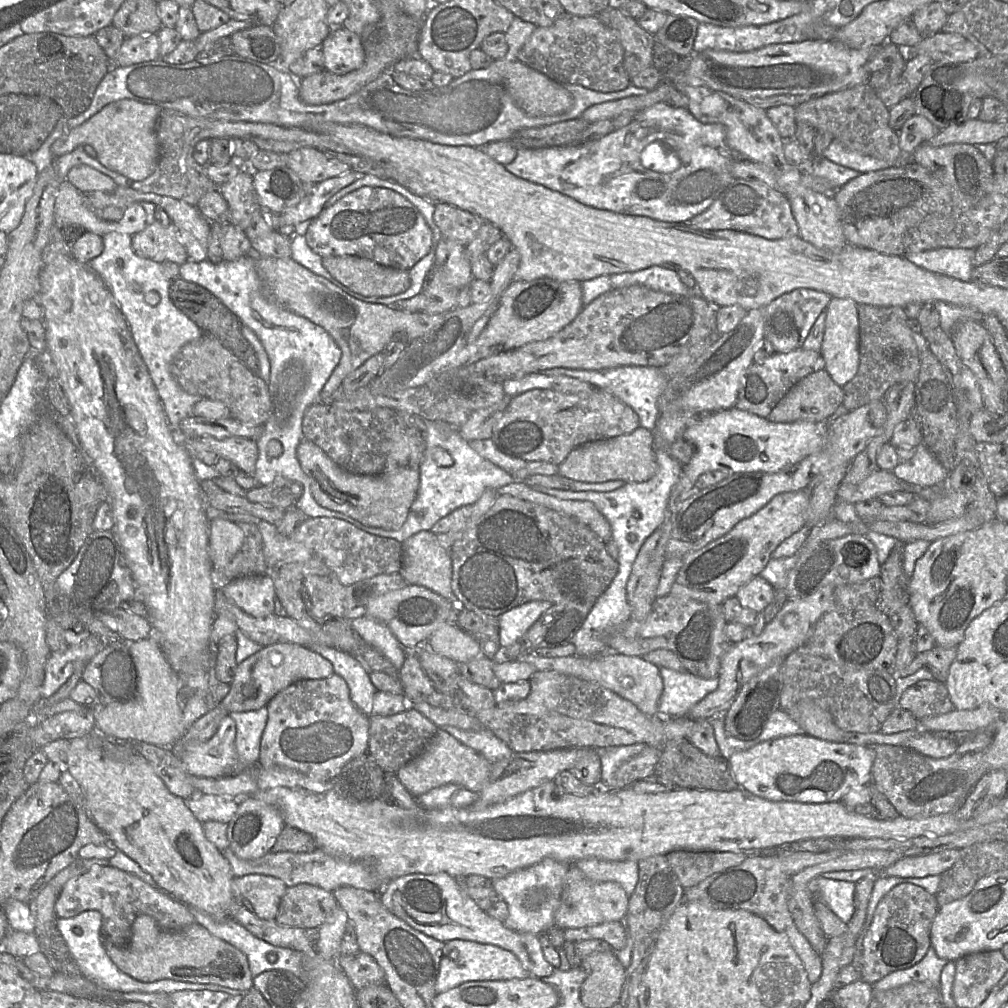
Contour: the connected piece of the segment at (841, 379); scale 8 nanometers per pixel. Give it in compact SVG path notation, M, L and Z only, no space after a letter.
M832 298L827 309L821 355L825 371L843 388L856 375L859 367L859 319L858 304L849 298Z

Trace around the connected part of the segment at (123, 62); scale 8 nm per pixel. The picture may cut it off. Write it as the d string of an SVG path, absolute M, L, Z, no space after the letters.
M146 34L125 38L113 60L113 66L127 67L159 58L159 38L157 34Z

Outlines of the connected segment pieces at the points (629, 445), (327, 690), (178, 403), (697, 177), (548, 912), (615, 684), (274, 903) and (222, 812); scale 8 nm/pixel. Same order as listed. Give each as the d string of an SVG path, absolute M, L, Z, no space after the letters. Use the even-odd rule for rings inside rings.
M639 427L631 434L587 442L576 447L559 465L559 474L573 480L591 483L611 480L622 480L626 483L643 482L651 479L657 472L656 451L653 433Z
M339 675L294 682L277 693L266 707L268 718L260 744L260 763L265 768L282 766L317 781L330 781L339 774L347 762L367 751L370 714L365 714L352 702L349 687Z
M115 231L104 235L103 252L89 266L102 278L117 302L162 401L169 424L175 428L174 433L179 435L180 422L192 416L194 405L203 398L185 392L172 376L170 366L183 346L199 339L204 333L173 304L170 298L173 280L165 275L163 265L138 256L131 245L132 237ZM149 292L156 292L160 296L158 305L154 308L145 301Z
M661 102L662 115L655 117L649 122L636 122L633 120L620 129L614 129L608 135L594 141L581 144L570 144L565 146L552 146L545 148L520 148L517 150L516 158L505 165L506 169L513 175L542 185L550 190L557 191L563 195L569 196L574 200L600 210L607 210L623 215L644 216L658 221L672 223L688 223L693 217L704 212L710 207L718 195L734 180L730 168L732 162L738 157L733 153L726 141L726 127L720 123L706 124L702 123L693 116L687 108L675 108L668 103ZM640 129L646 129L647 135L643 138L637 137Z
M545 858L530 867L491 880L492 888L508 906L509 914L504 921L505 926L517 932L536 935L551 926L555 926L555 910L560 903L568 872L567 864L553 858Z
M573 643L555 648L542 648L523 656L520 660L531 663L537 670L561 671L579 678L592 679L620 697L632 702L643 714L656 717L663 692L660 670L642 657L619 653L600 655L594 660L572 656L576 652ZM558 657L563 657L559 659Z
M252 874L234 877L233 889L237 898L249 901L256 916L275 920L287 887L279 878Z
M212 794L190 797L187 804L194 816L203 824L212 820L229 824L239 807L232 799Z

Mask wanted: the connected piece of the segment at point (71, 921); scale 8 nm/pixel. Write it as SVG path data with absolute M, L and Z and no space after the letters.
M97 910L85 911L78 916L62 919L59 918L56 922L56 926L59 933L65 940L70 954L80 970L81 974L88 980L96 984L98 987L110 991L111 993L118 994L130 994L133 992L140 993L167 993L185 991L185 990L210 990L224 992L229 995L241 995L245 996L246 992L220 986L216 984L204 984L204 983L191 983L181 982L174 980L160 980L154 982L142 982L134 979L133 977L122 972L109 958L102 943L102 922L103 916Z

